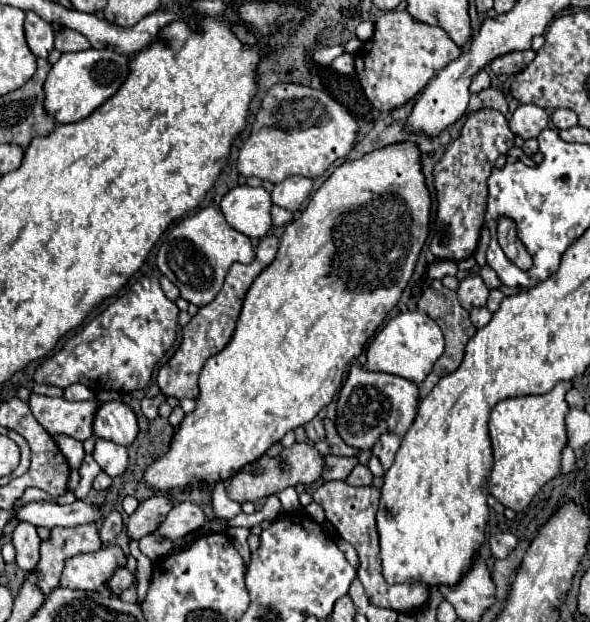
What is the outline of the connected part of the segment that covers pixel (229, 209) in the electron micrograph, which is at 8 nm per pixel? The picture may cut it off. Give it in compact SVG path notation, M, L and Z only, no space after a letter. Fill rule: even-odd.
M233 187L221 201L221 211L227 223L239 233L261 239L273 227L271 195L263 187Z

